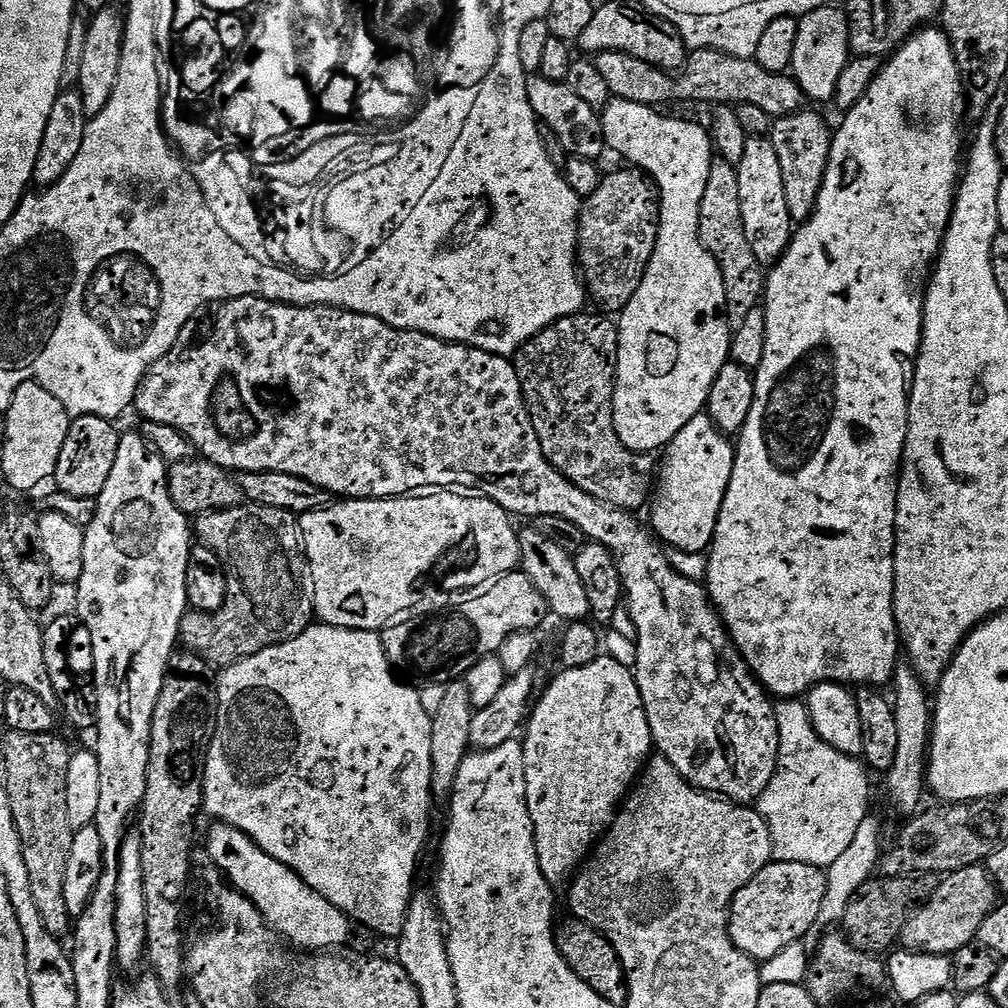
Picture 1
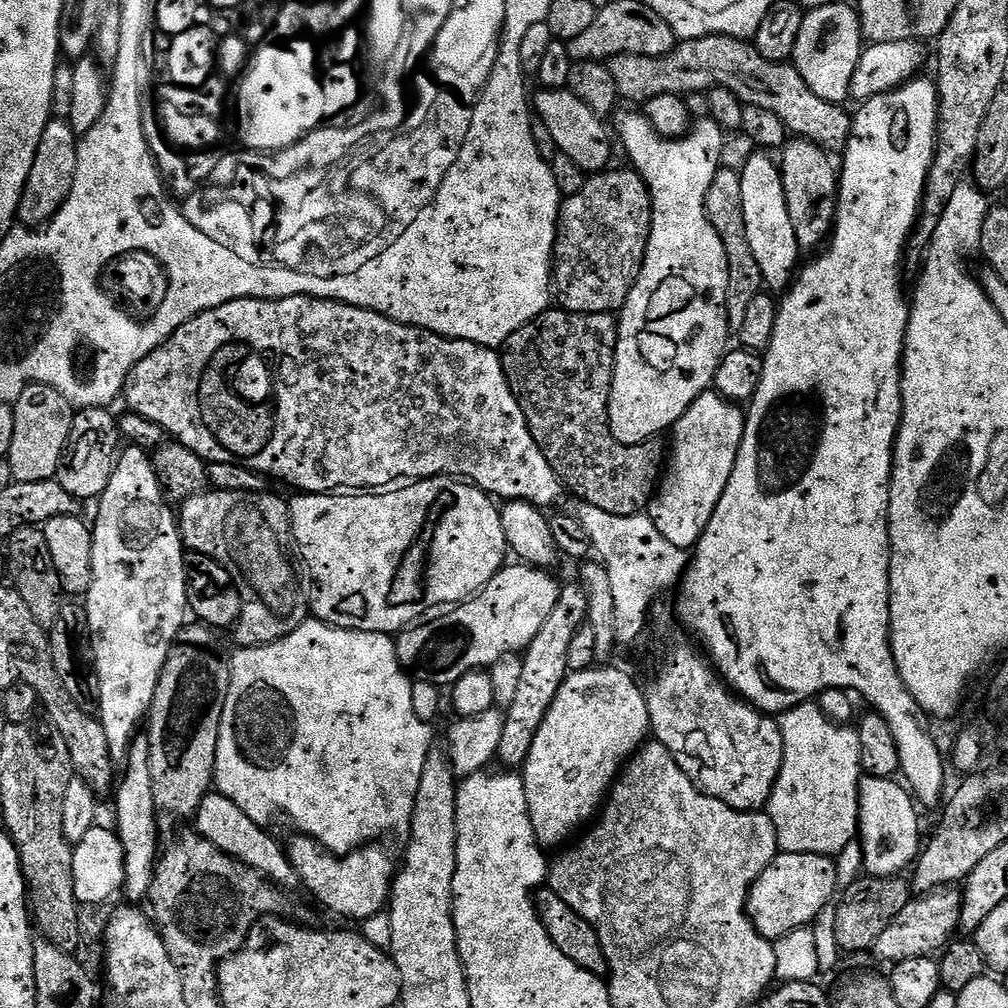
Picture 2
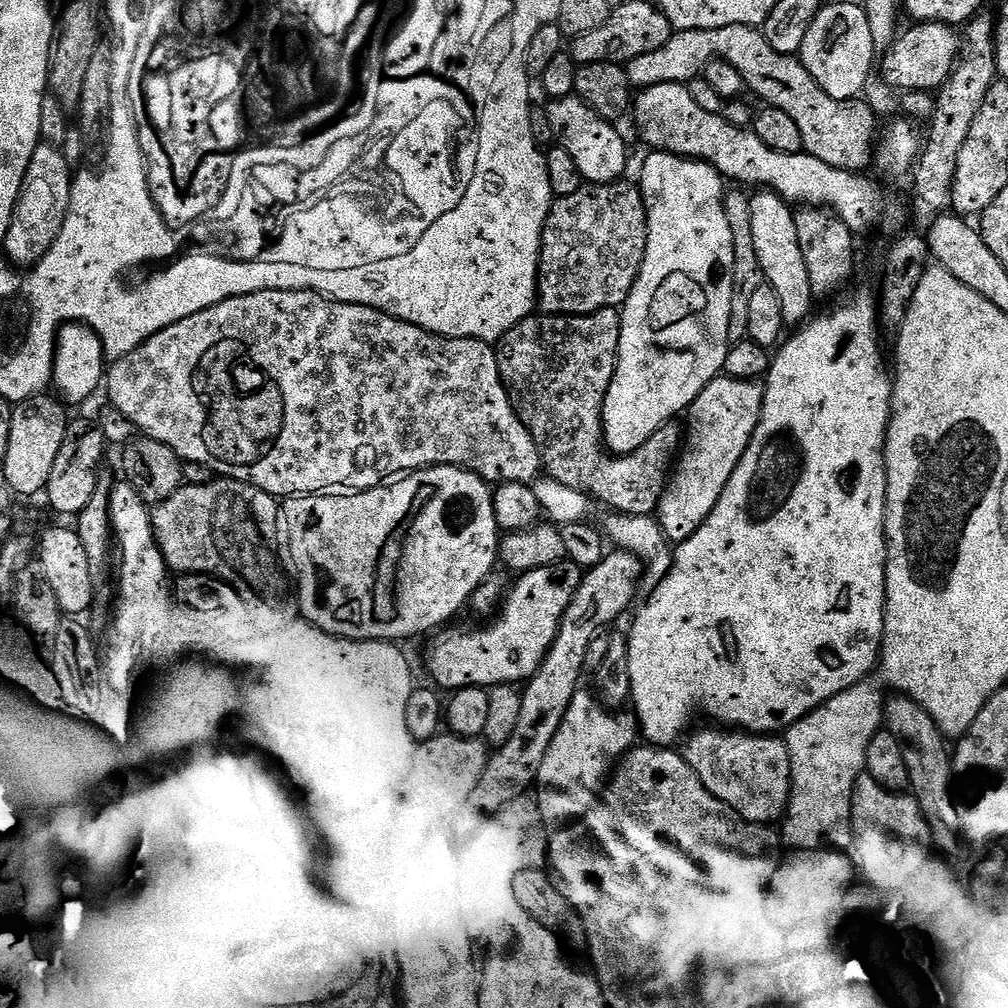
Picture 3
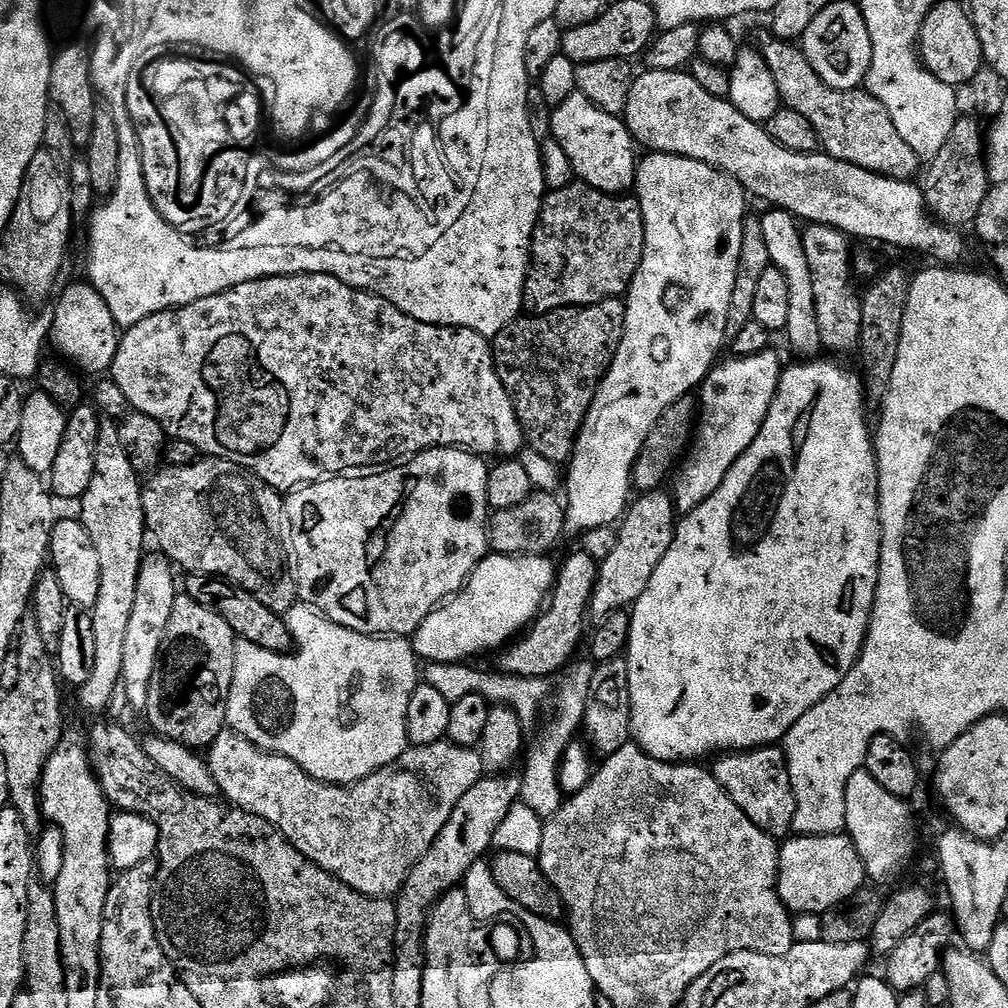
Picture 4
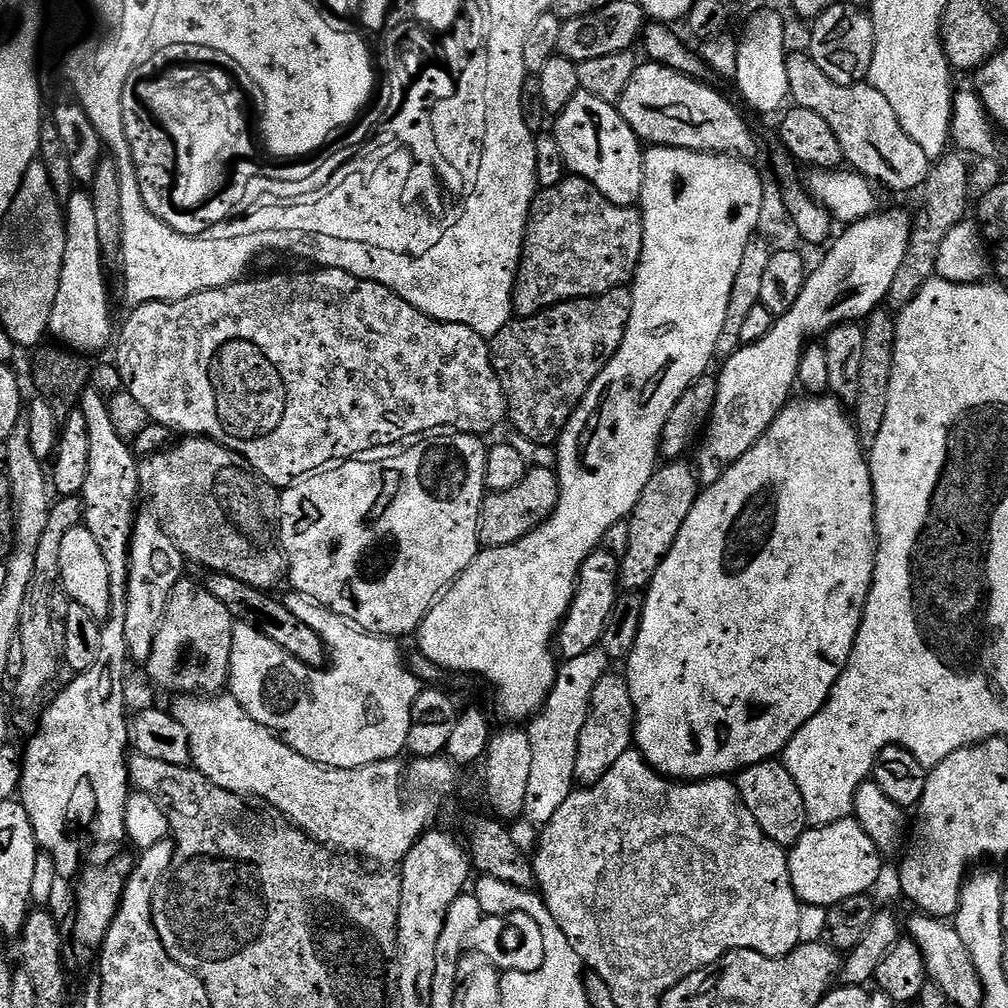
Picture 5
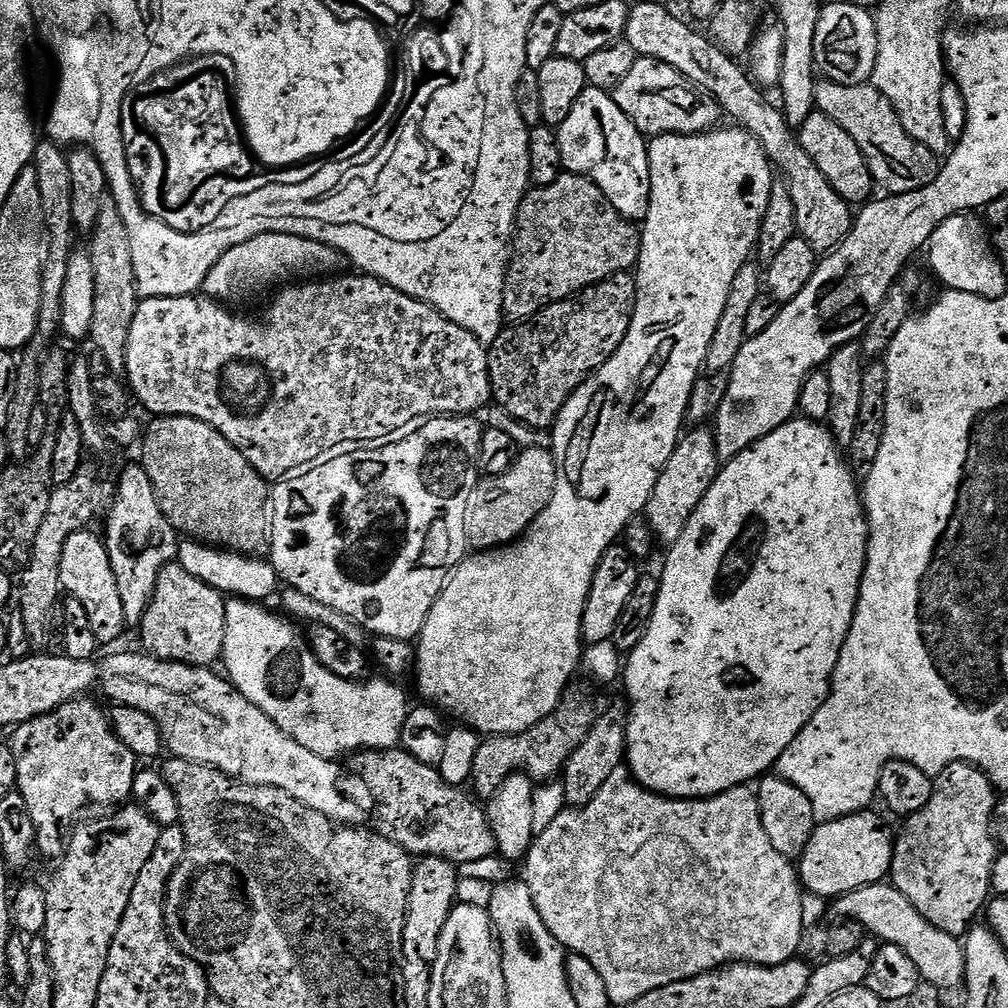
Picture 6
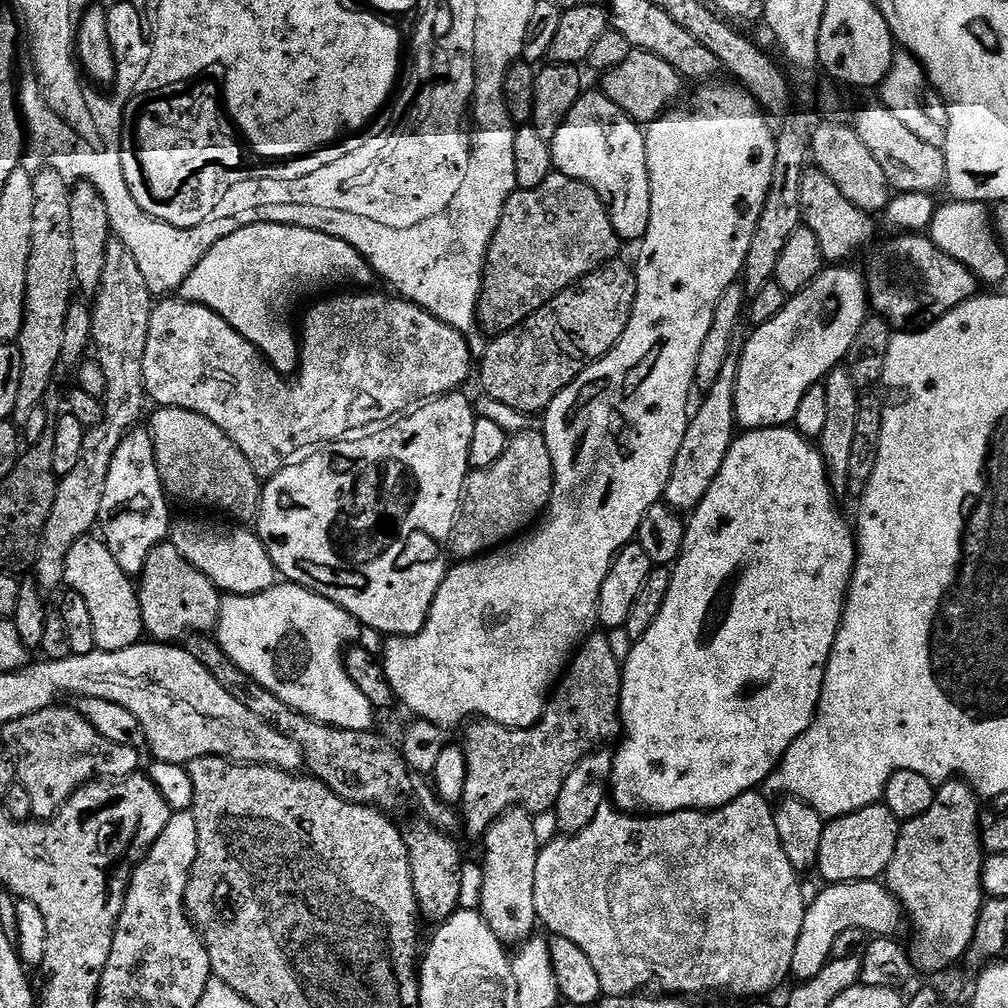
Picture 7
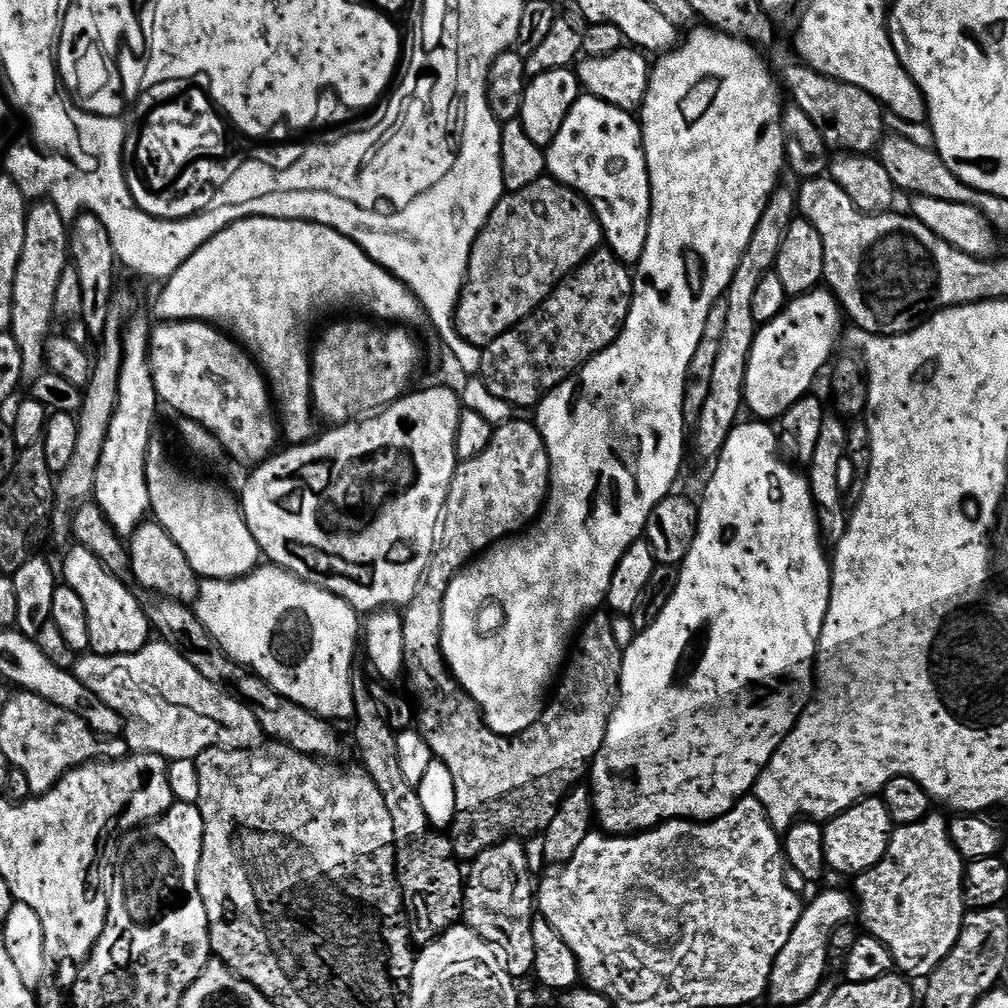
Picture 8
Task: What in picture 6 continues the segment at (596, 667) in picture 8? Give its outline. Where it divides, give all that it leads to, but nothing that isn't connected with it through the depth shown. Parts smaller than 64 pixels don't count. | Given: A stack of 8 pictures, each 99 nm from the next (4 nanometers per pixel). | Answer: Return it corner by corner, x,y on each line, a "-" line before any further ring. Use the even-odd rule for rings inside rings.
524,448
506,471
489,475
489,480
488,477
481,479
466,510
469,545
476,550
487,550
503,548
505,544
519,540
538,514
550,506
559,473
556,457
549,449
-
573,682
564,691
555,710
530,730
519,732
517,736
488,736
481,743
478,758
474,758
471,783
476,784
475,795
491,798
500,789
502,782
506,782
506,778
510,778
515,772
523,772
533,782
555,779
576,748
587,738
599,715
600,707
592,697
591,690
583,688
579,682

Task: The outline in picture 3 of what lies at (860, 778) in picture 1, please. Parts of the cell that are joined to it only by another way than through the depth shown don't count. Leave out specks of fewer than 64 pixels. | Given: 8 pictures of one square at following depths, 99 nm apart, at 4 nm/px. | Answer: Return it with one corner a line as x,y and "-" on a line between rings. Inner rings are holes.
861,682
850,686
845,692
832,696
825,704
815,708
809,716
804,716
787,729
786,743
792,763
792,796
788,800
788,810
783,817
785,841
792,843
796,850
816,850
821,846
831,846
844,850
853,843
852,834
852,792
855,782
865,771
868,763
868,747
874,733
881,731
886,720
886,696
880,693
876,684

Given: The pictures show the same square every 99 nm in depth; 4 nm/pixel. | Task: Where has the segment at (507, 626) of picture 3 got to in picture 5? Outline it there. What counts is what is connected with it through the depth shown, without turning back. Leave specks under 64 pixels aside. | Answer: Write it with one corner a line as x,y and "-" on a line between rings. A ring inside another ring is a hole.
601,546
590,554
590,558
586,558
586,562
582,562
572,605
561,620
560,630
556,634
554,644
564,660
577,658
599,645
602,630
606,630
606,622
610,618
610,610
614,610
616,597
621,592
620,560
613,552

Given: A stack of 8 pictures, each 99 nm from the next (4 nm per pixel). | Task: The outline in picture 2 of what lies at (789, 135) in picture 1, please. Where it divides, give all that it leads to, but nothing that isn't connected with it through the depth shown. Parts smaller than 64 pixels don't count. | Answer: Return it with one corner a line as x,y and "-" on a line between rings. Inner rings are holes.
803,138
789,139
778,156
782,186
786,190
786,204
790,210
790,220
794,222
795,233
801,246
808,244
827,245
833,228
836,227
836,210
840,199
840,169
842,160
837,153
829,152
820,144

